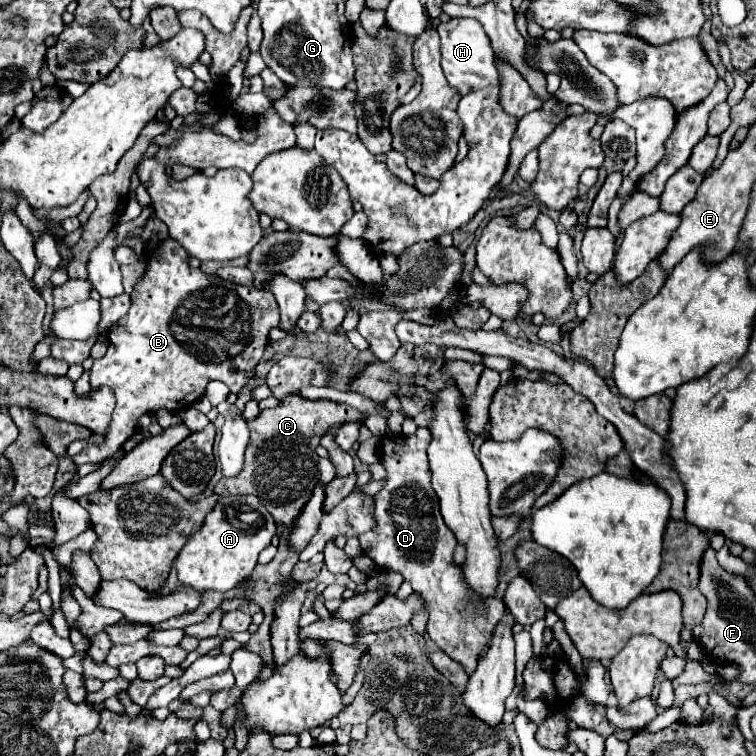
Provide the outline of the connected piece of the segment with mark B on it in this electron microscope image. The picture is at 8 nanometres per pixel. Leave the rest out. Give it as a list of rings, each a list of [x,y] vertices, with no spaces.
[[[173,239],[161,243],[159,253],[147,261],[145,277],[135,285],[131,293],[131,307],[119,323],[109,329],[109,349],[103,359],[95,359],[89,371],[91,393],[107,385],[115,393],[115,409],[111,415],[105,439],[99,445],[87,445],[79,455],[73,457],[75,465],[97,463],[109,459],[121,445],[135,433],[139,419],[145,413],[155,413],[165,407],[169,411],[183,411],[191,407],[203,393],[209,381],[223,381],[233,393],[239,393],[253,375],[255,365],[261,359],[261,349],[269,343],[271,327],[279,323],[279,309],[275,307],[275,297],[271,291],[235,285],[219,279],[217,275],[207,275],[201,269],[191,269],[187,263],[187,251],[179,247]]]

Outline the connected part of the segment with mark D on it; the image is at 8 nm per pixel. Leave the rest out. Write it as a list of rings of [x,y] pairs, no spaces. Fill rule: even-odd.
[[[417,429],[413,435],[397,435],[381,439],[381,465],[385,467],[385,487],[373,495],[375,499],[375,527],[359,535],[363,555],[373,559],[383,571],[403,575],[411,583],[413,593],[419,595],[429,611],[427,633],[437,647],[451,659],[463,665],[469,676],[473,674],[479,655],[491,645],[491,635],[499,619],[503,619],[505,605],[499,597],[487,599],[487,617],[475,615],[473,595],[463,581],[461,567],[453,563],[455,535],[445,525],[439,513],[439,499],[429,481],[427,447],[431,443],[429,429]]]

